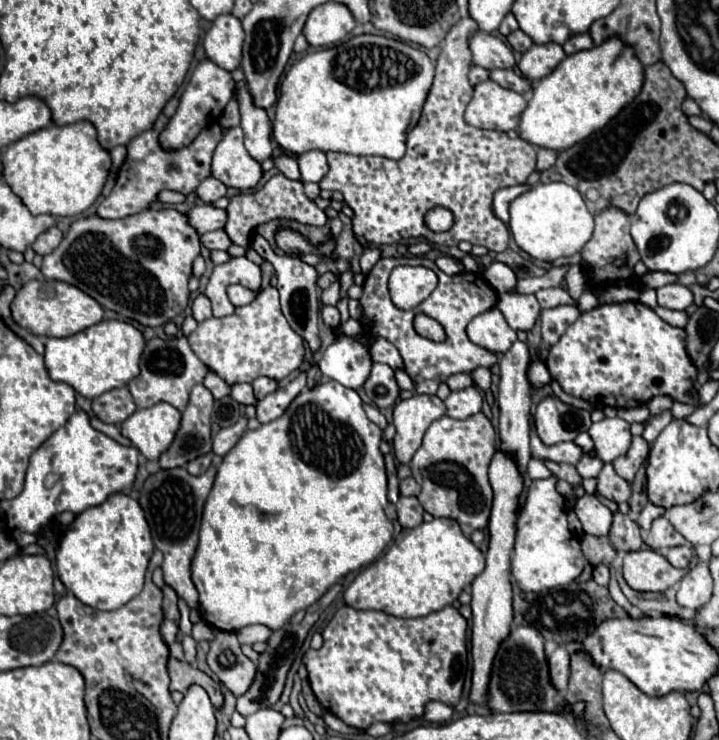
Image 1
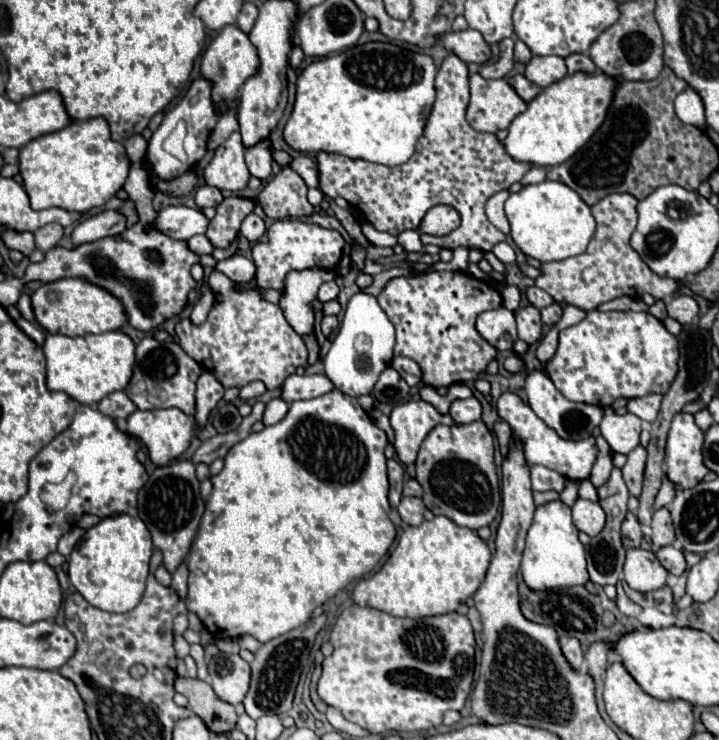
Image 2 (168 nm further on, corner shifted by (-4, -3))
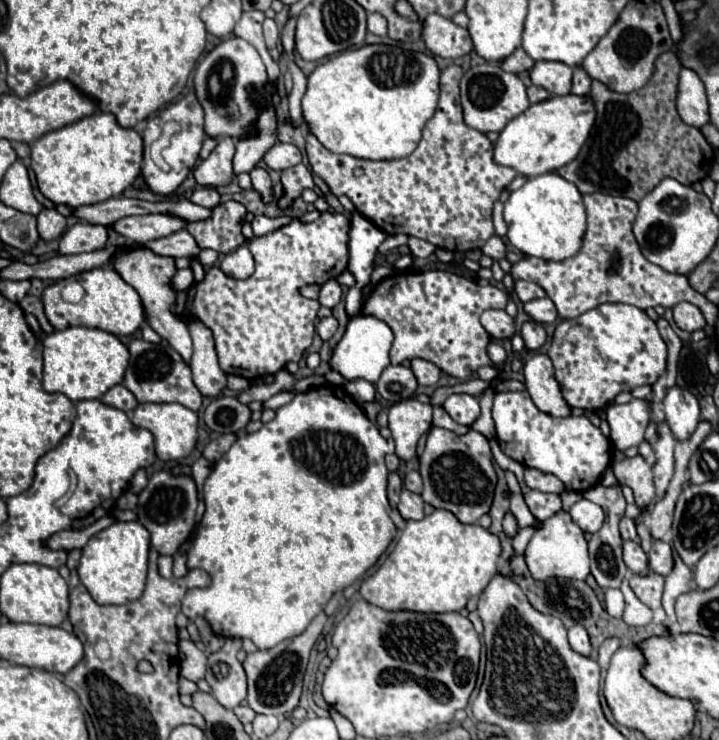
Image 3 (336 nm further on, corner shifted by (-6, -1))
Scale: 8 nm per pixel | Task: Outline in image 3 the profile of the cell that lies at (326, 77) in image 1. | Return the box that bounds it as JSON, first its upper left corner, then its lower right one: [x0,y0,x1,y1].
[303,44,441,160]

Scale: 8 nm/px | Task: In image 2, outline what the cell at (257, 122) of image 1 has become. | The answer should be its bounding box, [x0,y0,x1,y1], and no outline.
[245,138,273,180]

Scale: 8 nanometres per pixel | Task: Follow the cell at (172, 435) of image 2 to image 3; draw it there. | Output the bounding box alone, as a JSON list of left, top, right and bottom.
[131,404,197,462]

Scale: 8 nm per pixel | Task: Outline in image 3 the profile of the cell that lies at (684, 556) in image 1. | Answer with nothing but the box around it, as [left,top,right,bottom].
[647,540,673,576]

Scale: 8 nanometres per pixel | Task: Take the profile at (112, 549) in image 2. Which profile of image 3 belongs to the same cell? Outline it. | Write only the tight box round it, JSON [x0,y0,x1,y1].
[77,522,149,604]

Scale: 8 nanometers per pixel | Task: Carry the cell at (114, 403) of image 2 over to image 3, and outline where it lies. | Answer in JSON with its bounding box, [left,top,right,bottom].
[101,384,137,414]

